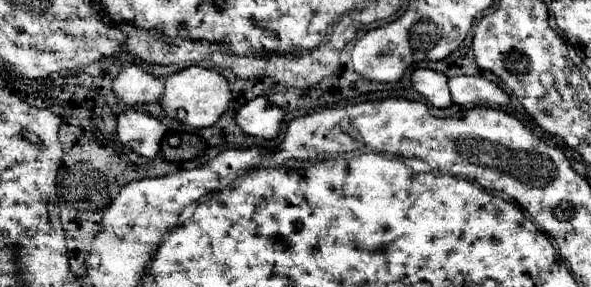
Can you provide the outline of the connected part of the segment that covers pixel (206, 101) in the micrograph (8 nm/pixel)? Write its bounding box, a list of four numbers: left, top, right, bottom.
[159,66,231,128]

